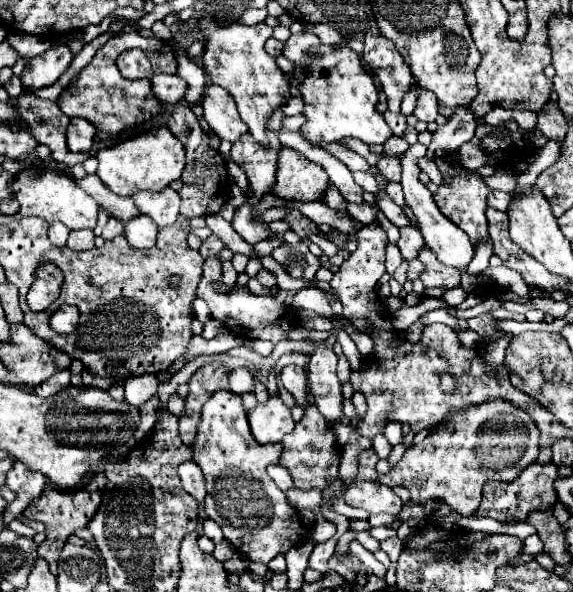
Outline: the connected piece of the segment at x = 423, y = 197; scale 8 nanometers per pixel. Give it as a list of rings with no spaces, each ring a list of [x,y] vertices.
[[[416,142],[414,146],[408,148],[408,152],[404,154],[402,158],[402,190],[404,190],[404,198],[406,198],[406,204],[412,208],[416,220],[418,220],[418,230],[422,232],[428,248],[436,254],[436,258],[446,264],[446,266],[466,266],[470,264],[472,256],[474,256],[474,246],[468,238],[468,234],[464,234],[464,230],[460,230],[454,222],[448,222],[448,218],[444,218],[444,214],[440,214],[440,210],[436,210],[436,204],[434,204],[434,198],[432,198],[432,192],[418,180],[418,174],[420,174],[420,168],[416,166],[416,158],[422,158],[426,154],[426,146]]]

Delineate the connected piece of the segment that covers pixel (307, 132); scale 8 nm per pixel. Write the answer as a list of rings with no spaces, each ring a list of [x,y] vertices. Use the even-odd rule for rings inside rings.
[[[302,30],[288,38],[282,54],[290,62],[298,64],[304,72],[298,90],[304,98],[306,116],[302,132],[310,144],[342,142],[346,136],[358,138],[366,144],[384,144],[388,138],[392,138],[390,126],[384,122],[382,114],[376,112],[378,88],[354,50],[348,46],[324,46],[316,34]]]

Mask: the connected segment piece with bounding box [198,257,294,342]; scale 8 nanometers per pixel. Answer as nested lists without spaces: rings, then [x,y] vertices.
[[[210,257],[204,261],[202,280],[198,284],[198,298],[202,298],[212,312],[212,318],[220,321],[233,334],[243,338],[255,340],[272,340],[278,342],[284,338],[284,334],[292,328],[292,312],[288,308],[278,306],[274,298],[270,296],[254,296],[246,286],[236,285],[232,290],[220,290],[216,284],[222,279],[222,264],[220,258]]]

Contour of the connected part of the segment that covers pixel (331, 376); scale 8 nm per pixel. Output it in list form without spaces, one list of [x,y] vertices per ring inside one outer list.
[[[314,342],[314,352],[308,368],[308,380],[312,384],[310,392],[316,396],[316,406],[328,422],[342,418],[342,390],[336,376],[336,364],[338,356],[328,342]]]

